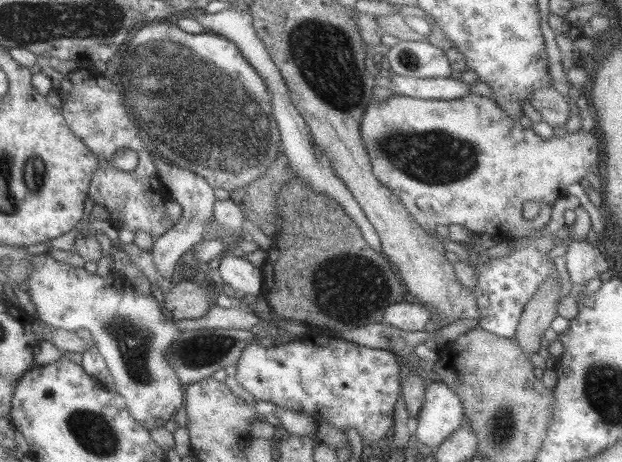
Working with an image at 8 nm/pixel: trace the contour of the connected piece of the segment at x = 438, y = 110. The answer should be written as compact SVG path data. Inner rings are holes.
M468 93L466 96L455 98L452 100L432 100L421 99L418 97L410 97L405 95L393 94L384 102L377 102L371 100L360 119L360 140L362 146L368 154L369 164L371 165L372 175L392 192L397 200L400 200L404 209L409 216L416 221L416 225L420 226L422 230L426 231L428 235L435 233L436 226L458 225L465 228L469 233L476 233L479 235L496 236L496 234L507 235L515 238L527 236L530 232L540 231L544 225L550 220L552 207L557 198L566 196L566 189L573 183L578 183L581 178L586 179L586 173L593 173L598 175L599 158L600 158L600 144L599 137L596 136L591 124L581 129L578 132L566 132L562 136L554 135L552 138L540 138L532 129L524 128L520 125L518 120L510 120L504 114L504 110L494 102L494 100L487 97L476 95L475 93ZM526 202L536 202L539 207L537 216L532 220L524 220L521 209Z

